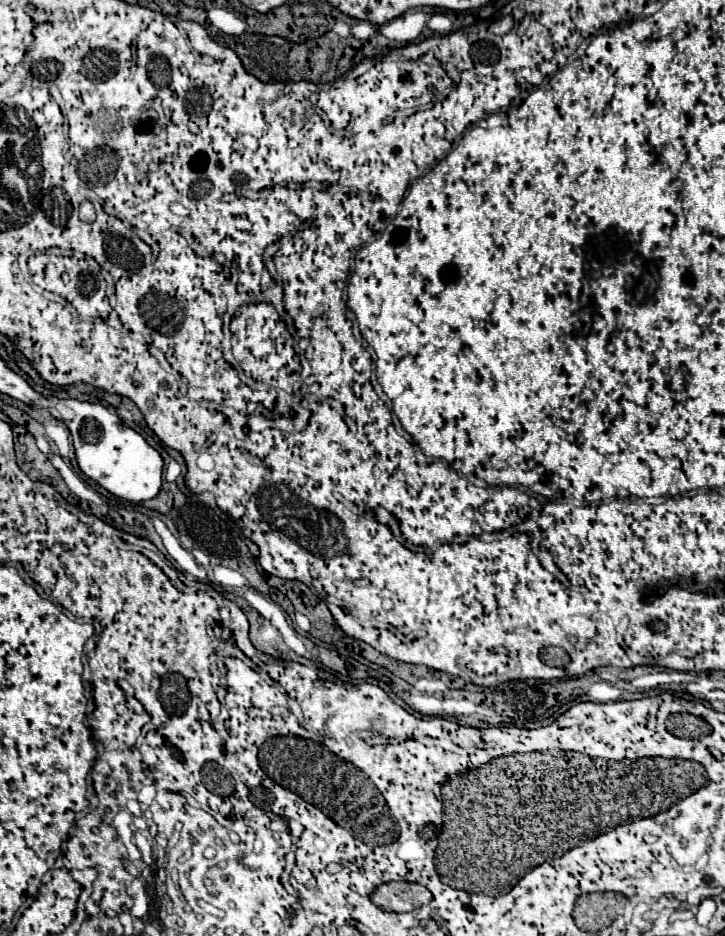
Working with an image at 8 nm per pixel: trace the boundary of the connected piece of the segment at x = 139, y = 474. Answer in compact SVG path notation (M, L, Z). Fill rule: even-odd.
M44 397L44 409L48 409L52 415L56 415L60 421L68 425L74 439L78 467L86 477L102 485L112 495L134 503L154 499L158 495L162 487L164 459L154 447L146 443L146 439L140 433L136 433L130 427L124 427L120 417L112 409L100 403L86 401L80 401L80 405L76 405L74 399L64 401L58 397ZM64 409L68 409L70 417Z

